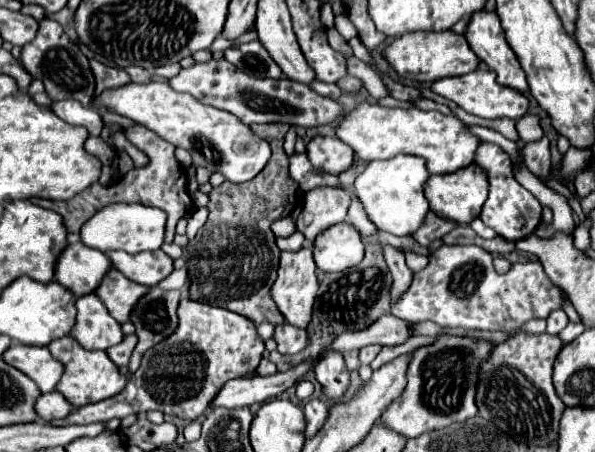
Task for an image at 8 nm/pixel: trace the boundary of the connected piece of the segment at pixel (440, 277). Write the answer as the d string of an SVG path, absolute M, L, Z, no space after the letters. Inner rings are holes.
M441 246L429 254L429 264L421 272L413 274L409 288L391 304L391 314L411 320L423 322L433 320L441 326L451 328L469 328L469 330L517 330L525 322L533 318L547 318L551 310L563 306L561 290L547 280L543 266L537 260L517 262L511 266L507 274L497 274L493 268L493 256L479 246Z

